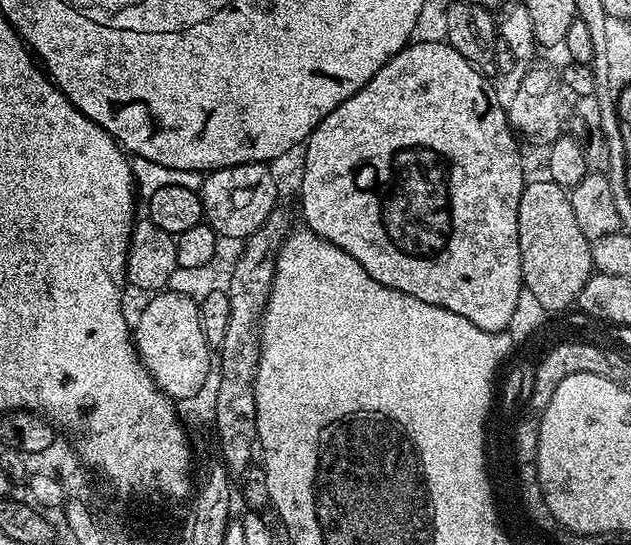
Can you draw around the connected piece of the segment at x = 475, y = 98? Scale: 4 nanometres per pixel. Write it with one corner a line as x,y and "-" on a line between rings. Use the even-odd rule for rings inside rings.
421,41
410,43
402,52
395,54
395,58
391,58
383,66
383,70
379,70
379,74
375,74
375,78
371,78
371,82
367,82
367,86
363,86
363,90
359,90
355,94
351,94
351,98
347,98
347,102
343,102
339,106
335,106
335,110
331,110
331,114
327,114
327,118
323,118
323,122
319,122
319,126
315,126
315,130
305,141
303,151
305,151
305,165
301,168
301,216
304,227
310,232
319,234
327,242
331,242
335,246
339,246
339,250
343,250
347,254
351,254
351,258
355,258
359,262
359,266
363,266
363,270
367,270
367,274
371,274
371,278
375,278
375,282
383,282
383,286
391,286
391,290
399,290
403,294
411,294
411,298
419,298
419,302
431,302
431,306
439,306
443,310
451,310
451,314
459,314
462,318
467,318
467,322
472,322
474,326
479,326
479,330
487,330
488,332
502,332
508,326
511,316
515,314
516,306
519,305
520,294
523,291
521,283
521,255
519,254
519,198
523,194
527,183
527,175
521,169
521,152
517,149
518,137
515,135
513,128
510,127
508,118
506,118
503,110
496,100
494,85
490,83
482,72
475,70
467,62
467,58
463,58
463,54
459,54
459,50
455,50
446,41

